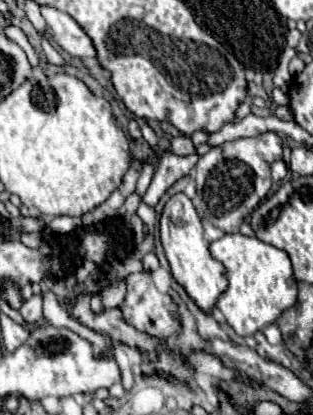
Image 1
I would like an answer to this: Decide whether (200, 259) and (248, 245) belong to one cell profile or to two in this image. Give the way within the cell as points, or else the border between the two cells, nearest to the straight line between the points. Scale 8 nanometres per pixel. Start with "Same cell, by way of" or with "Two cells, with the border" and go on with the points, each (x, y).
Two cells, with the border (211, 254), (215, 260), (221, 262), (225, 267), (228, 280), (227, 291), (221, 294), (216, 307)

